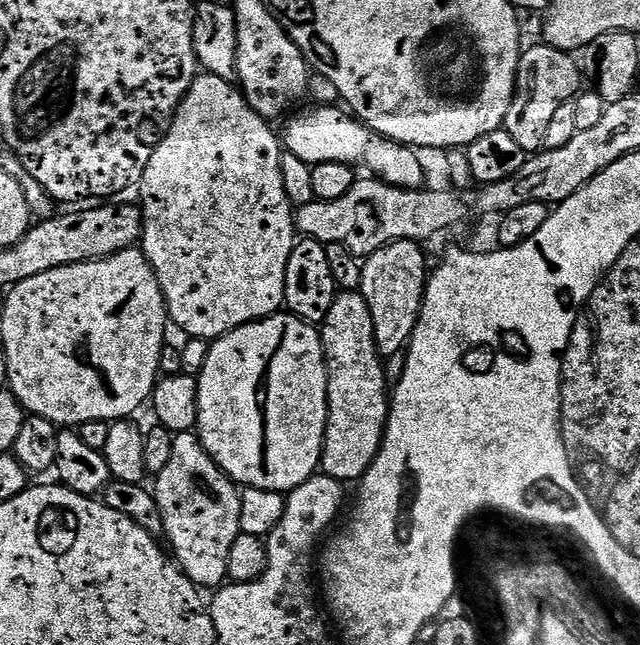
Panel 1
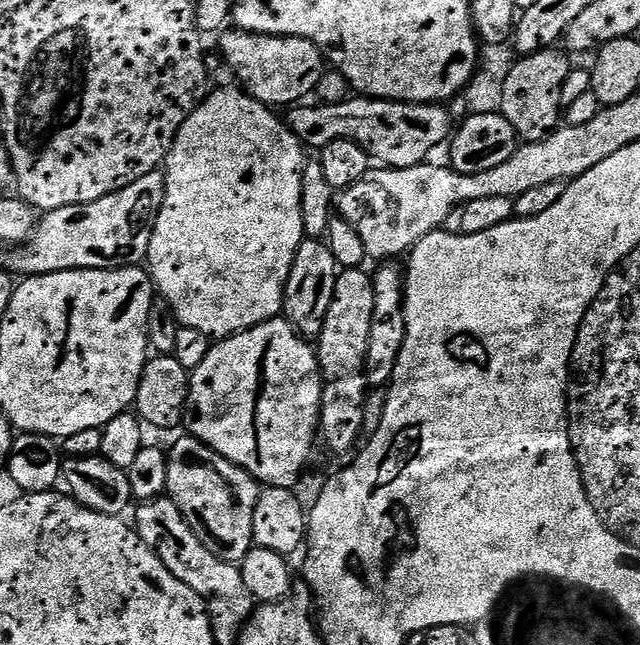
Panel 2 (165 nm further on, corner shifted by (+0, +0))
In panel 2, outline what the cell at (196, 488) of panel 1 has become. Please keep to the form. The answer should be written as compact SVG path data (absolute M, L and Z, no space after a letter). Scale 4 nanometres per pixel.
M184 435L168 452L167 495L182 510L182 518L198 534L202 546L218 558L239 565L252 547L254 506L262 488L251 474L207 448L201 440Z

